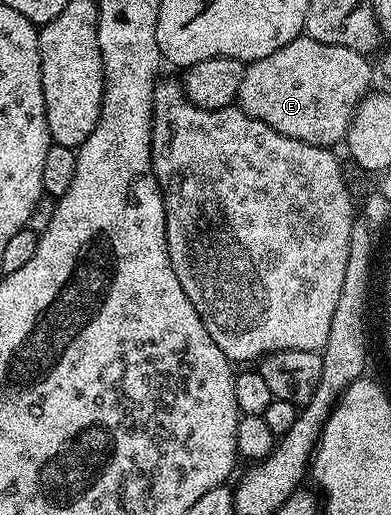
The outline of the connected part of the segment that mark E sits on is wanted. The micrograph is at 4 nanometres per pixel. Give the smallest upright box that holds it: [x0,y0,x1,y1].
[236,35,375,147]

